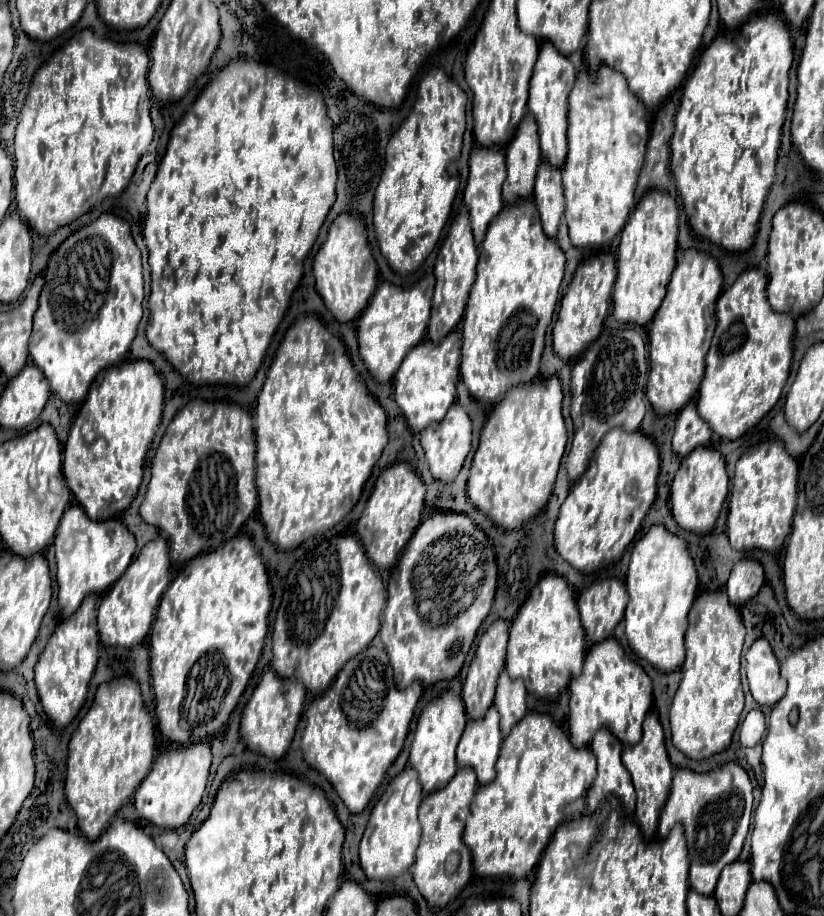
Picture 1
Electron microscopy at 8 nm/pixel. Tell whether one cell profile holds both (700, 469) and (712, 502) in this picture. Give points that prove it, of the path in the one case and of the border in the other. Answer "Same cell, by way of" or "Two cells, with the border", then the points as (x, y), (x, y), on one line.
Same cell, by way of (717, 498)

